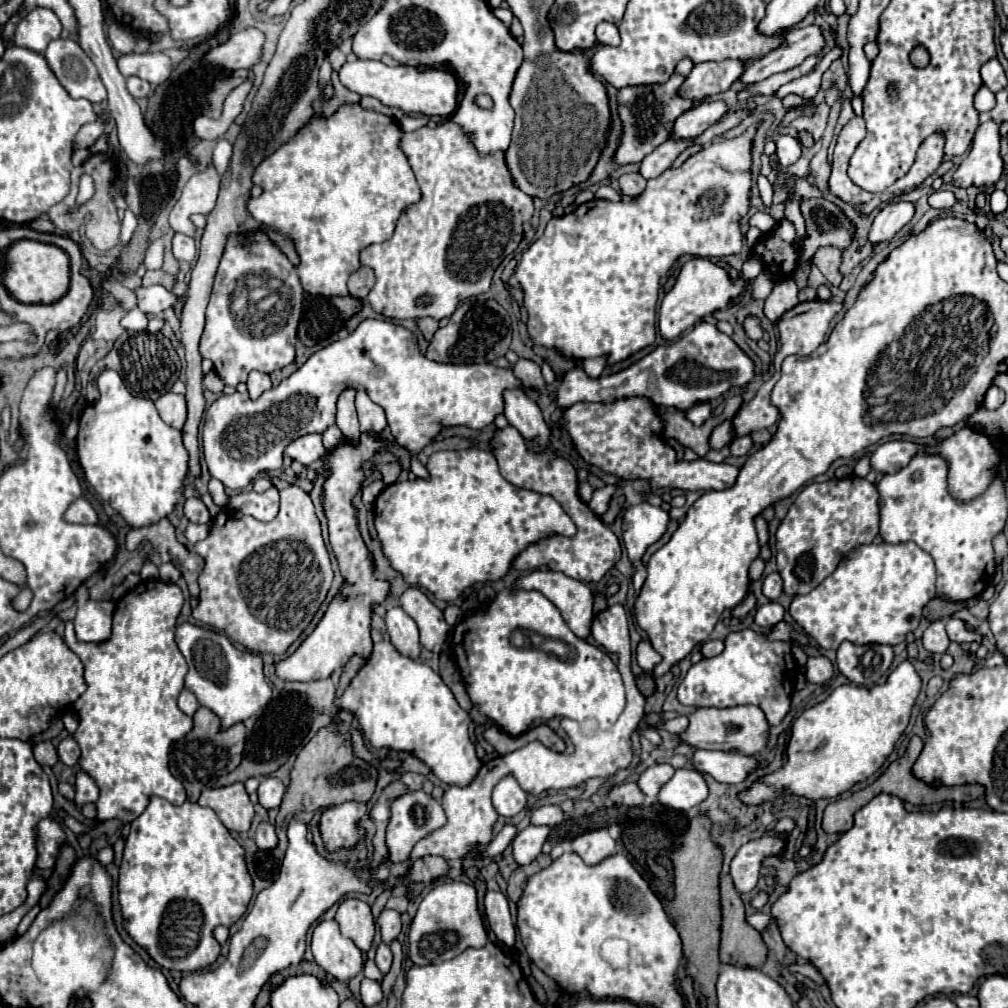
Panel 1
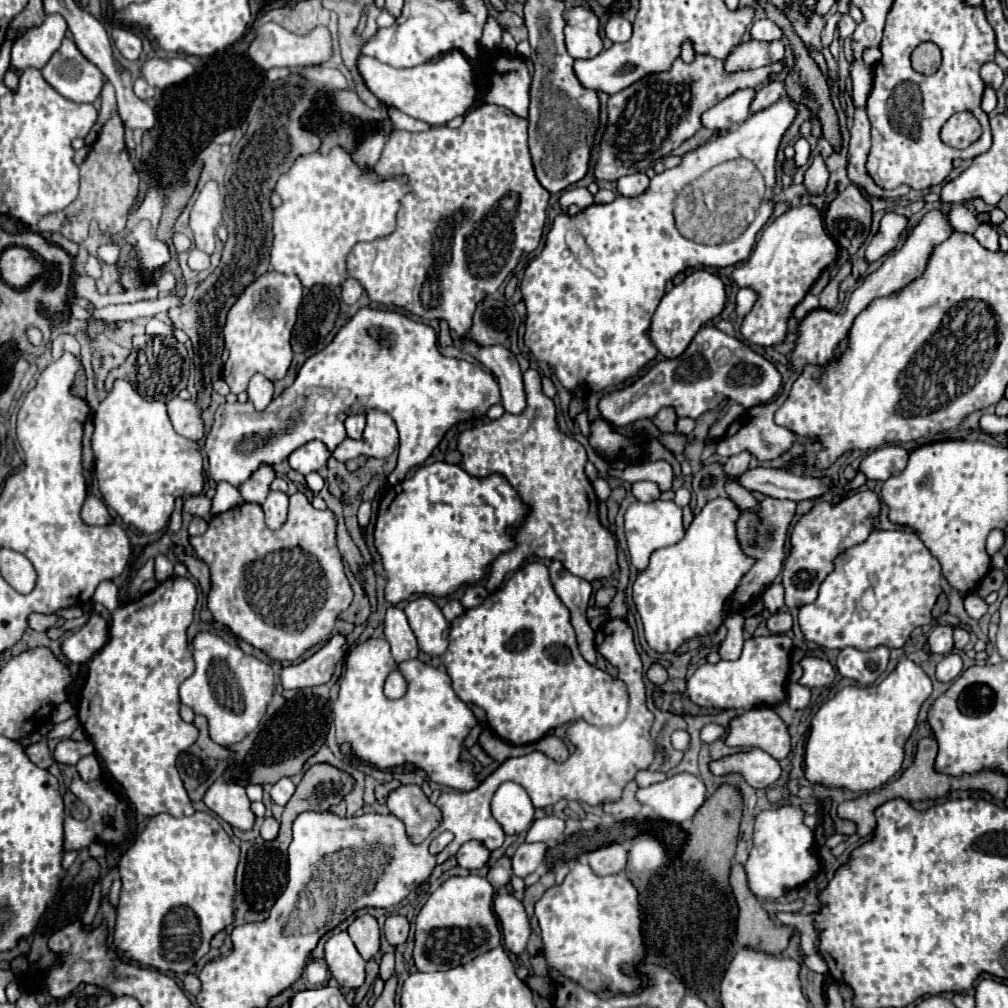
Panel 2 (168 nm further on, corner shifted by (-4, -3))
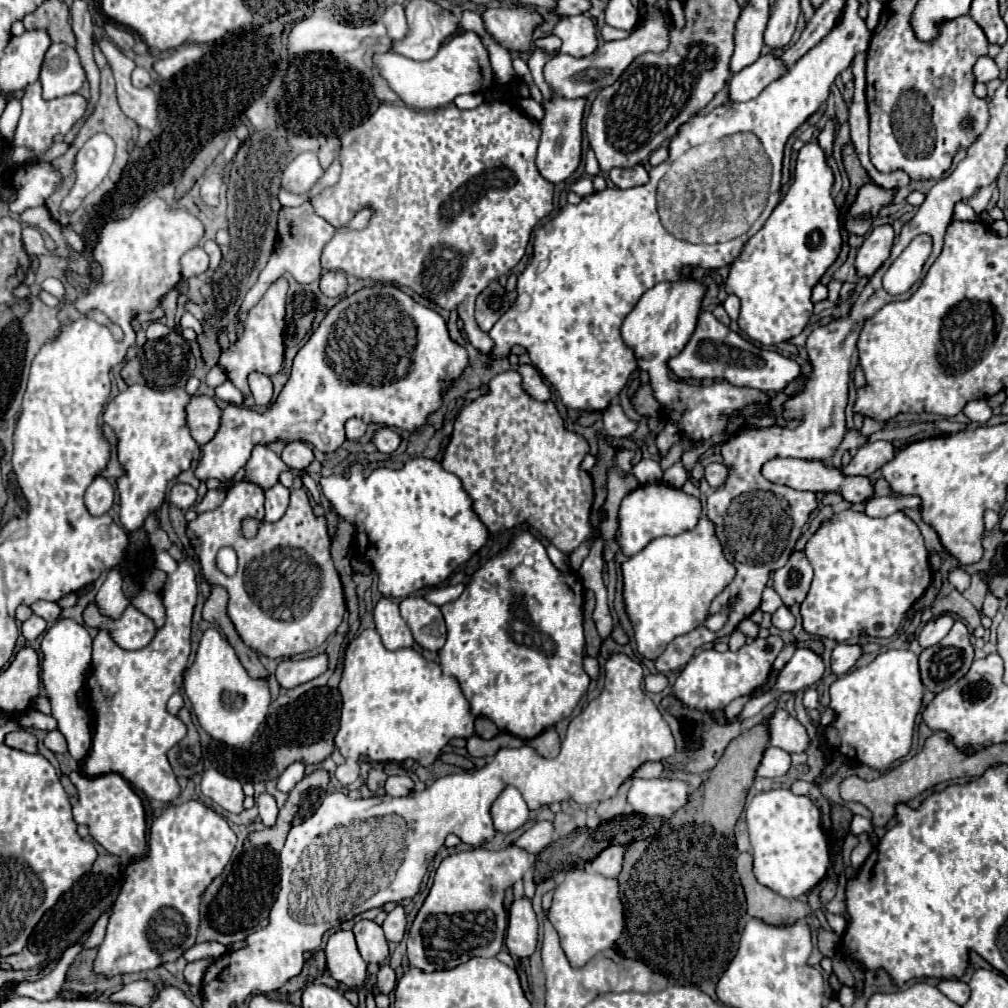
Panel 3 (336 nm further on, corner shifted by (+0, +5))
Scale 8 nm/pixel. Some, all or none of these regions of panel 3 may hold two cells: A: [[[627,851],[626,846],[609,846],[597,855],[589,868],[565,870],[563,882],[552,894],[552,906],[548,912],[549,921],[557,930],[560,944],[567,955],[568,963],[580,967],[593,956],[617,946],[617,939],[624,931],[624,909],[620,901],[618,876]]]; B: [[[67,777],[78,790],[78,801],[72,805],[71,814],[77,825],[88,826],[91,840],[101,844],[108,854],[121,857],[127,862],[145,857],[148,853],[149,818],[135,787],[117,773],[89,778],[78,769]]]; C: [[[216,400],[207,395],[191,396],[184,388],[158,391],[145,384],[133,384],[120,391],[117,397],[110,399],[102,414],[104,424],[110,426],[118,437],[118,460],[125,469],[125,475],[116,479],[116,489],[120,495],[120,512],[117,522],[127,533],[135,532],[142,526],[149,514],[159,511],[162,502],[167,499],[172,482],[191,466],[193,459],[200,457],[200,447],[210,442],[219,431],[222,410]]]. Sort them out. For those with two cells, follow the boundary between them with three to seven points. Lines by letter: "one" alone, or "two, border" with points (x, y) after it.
A: two, border (588, 868), (606, 877), (617, 879)
B: one
C: two, border (192, 396), (186, 403), (185, 421), (190, 435), (200, 446)

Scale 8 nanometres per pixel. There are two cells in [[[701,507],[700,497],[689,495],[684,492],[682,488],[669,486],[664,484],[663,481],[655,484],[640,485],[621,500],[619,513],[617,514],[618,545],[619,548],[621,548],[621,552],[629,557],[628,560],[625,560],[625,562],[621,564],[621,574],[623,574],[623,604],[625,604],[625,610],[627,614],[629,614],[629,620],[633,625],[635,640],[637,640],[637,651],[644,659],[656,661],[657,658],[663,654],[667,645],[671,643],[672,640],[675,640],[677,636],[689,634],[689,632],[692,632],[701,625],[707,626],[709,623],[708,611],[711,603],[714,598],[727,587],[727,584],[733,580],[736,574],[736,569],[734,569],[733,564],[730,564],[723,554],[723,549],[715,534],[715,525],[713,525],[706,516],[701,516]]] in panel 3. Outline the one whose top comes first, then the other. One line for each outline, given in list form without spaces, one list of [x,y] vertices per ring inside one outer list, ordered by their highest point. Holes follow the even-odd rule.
[[[664,484],[640,485],[621,500],[618,521],[618,545],[625,556],[641,552],[649,542],[656,538],[678,536],[697,526],[701,514],[701,499],[689,495],[682,488]]]
[[[703,516],[693,530],[678,536],[656,538],[649,542],[641,552],[630,556],[621,564],[621,574],[623,574],[623,604],[633,625],[637,651],[644,659],[656,661],[677,636],[689,634],[701,625],[708,625],[711,603],[733,580],[736,569],[723,554],[715,534],[715,525]]]

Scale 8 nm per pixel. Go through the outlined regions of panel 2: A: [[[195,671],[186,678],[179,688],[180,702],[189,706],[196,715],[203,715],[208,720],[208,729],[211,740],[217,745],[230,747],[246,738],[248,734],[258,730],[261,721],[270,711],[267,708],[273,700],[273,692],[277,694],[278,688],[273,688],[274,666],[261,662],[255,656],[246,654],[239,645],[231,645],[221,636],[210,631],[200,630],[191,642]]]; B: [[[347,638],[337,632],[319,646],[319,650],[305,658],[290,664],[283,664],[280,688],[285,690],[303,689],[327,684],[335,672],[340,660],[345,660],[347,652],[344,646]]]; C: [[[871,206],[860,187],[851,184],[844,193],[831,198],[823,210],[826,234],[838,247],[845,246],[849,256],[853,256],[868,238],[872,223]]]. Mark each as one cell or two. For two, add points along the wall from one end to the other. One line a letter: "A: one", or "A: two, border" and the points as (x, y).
A: one
B: one
C: one

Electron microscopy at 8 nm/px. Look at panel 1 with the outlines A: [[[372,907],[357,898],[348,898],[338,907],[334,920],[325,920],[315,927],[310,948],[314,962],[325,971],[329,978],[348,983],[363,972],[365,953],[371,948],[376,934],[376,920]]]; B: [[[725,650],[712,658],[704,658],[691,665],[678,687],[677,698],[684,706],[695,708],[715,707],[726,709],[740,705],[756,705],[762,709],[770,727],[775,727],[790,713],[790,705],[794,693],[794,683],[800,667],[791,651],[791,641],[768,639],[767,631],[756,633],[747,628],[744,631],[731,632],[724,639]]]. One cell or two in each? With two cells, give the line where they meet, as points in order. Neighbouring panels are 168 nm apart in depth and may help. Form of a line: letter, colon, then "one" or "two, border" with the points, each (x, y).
A: two, border (334, 919), (338, 924), (340, 932), (364, 953)
B: one

